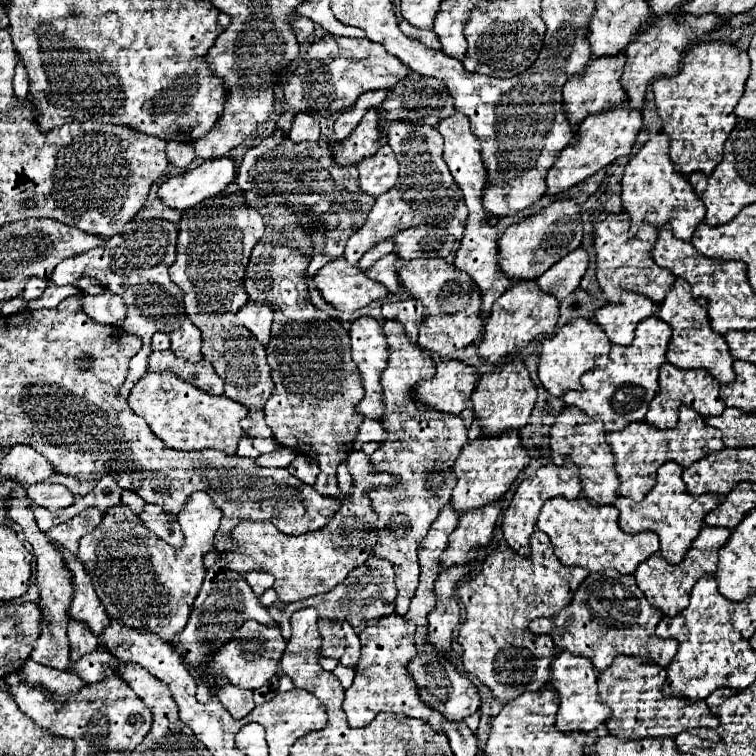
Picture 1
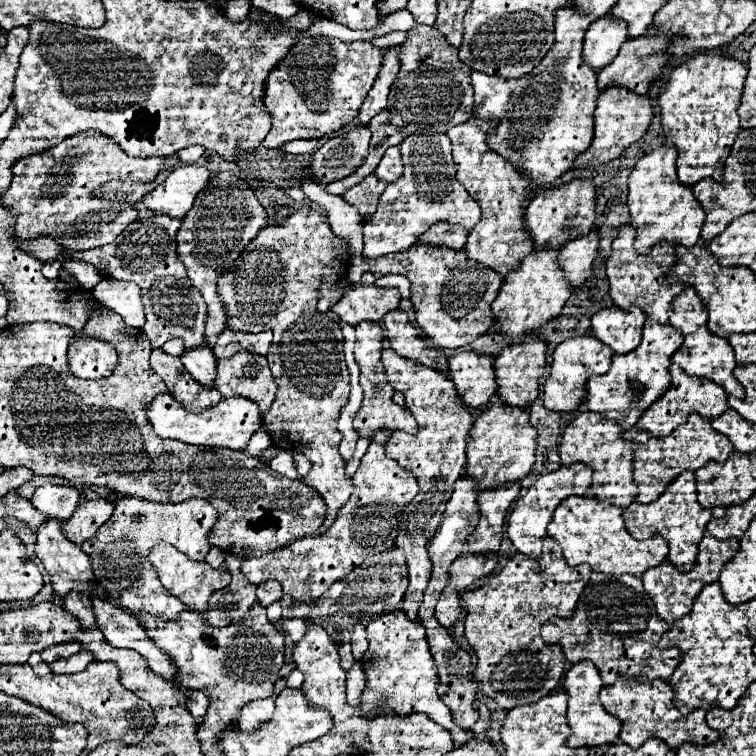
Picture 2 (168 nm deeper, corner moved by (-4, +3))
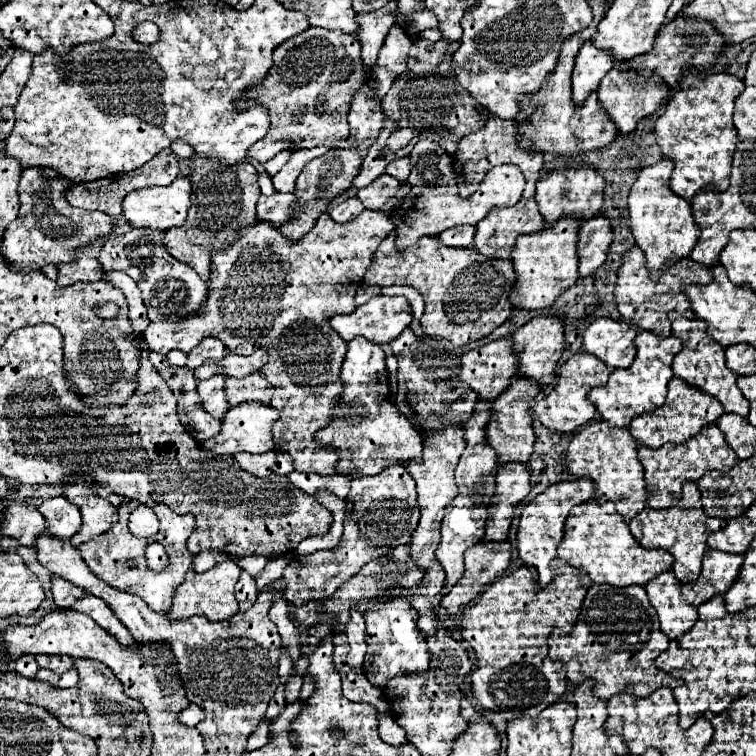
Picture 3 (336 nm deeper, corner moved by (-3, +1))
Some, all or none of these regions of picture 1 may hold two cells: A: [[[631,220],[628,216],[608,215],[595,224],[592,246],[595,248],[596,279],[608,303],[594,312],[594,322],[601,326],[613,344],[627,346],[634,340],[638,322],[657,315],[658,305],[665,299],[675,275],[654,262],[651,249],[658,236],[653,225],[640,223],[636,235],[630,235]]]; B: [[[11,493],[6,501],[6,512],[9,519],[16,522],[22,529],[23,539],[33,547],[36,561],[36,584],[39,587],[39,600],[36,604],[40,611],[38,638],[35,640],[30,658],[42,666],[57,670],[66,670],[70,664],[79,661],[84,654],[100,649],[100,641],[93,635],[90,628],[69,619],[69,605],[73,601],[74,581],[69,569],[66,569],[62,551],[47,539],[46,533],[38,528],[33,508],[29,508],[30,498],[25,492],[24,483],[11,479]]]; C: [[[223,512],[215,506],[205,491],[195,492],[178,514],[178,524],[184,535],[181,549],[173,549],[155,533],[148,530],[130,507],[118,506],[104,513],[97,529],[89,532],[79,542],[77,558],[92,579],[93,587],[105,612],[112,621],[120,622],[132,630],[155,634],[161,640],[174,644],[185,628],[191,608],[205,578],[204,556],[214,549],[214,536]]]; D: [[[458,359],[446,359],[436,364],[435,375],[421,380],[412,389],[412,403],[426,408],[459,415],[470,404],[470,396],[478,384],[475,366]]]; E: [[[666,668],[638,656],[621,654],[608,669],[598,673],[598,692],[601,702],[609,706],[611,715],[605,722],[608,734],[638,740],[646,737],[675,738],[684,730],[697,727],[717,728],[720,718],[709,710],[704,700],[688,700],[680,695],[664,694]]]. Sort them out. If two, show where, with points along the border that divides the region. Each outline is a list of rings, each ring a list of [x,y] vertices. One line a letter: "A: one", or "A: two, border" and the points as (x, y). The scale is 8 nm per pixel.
A: two, border (608, 303), (616, 302), (619, 295), (628, 289), (643, 293), (658, 304)
B: two, border (70, 619), (67, 624), (66, 634), (69, 644), (69, 658), (72, 662)
C: one
D: one
E: one

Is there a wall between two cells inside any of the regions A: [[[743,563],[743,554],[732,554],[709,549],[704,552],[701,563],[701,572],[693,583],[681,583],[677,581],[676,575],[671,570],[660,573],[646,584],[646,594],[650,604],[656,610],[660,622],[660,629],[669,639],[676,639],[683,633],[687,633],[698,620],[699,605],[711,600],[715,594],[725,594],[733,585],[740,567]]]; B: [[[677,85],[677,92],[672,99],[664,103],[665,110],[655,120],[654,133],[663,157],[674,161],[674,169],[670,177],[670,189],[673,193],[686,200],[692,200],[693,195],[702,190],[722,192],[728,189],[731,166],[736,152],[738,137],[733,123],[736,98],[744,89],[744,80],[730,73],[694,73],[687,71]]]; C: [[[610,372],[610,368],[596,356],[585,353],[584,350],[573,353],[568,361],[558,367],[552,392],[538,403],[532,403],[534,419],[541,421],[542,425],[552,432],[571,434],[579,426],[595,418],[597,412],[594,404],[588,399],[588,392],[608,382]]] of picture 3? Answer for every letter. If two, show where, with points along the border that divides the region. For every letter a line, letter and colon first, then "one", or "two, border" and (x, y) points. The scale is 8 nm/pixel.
A: one
B: one
C: one

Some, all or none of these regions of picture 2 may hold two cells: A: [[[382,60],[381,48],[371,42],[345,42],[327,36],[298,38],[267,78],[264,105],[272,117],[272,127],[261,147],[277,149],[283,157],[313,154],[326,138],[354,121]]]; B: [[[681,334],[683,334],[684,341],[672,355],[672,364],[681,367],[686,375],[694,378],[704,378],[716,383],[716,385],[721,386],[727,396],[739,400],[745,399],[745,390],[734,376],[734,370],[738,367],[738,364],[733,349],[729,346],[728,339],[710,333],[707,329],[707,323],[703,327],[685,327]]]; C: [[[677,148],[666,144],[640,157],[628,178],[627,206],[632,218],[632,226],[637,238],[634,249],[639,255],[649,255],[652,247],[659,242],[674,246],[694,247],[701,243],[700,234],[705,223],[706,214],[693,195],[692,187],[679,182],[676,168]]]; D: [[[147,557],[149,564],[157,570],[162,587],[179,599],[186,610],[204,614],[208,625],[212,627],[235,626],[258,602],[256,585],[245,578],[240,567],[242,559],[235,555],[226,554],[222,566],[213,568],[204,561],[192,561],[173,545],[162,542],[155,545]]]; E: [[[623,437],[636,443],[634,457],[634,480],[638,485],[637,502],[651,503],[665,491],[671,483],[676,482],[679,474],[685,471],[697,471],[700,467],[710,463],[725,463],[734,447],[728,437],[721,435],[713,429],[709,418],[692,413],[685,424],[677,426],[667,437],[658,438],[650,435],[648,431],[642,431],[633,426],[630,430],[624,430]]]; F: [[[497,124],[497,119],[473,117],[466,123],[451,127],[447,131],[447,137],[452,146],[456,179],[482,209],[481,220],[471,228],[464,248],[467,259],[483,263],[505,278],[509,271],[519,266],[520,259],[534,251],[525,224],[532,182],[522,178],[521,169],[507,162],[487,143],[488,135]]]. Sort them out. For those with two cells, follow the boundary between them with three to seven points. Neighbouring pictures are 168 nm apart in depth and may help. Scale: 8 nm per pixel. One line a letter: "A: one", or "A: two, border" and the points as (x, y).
A: two, border (325, 138), (295, 139), (286, 142), (279, 150)
B: one
C: one
D: two, border (222, 566), (230, 573), (231, 582), (208, 599), (209, 608), (203, 613)
E: one
F: one

